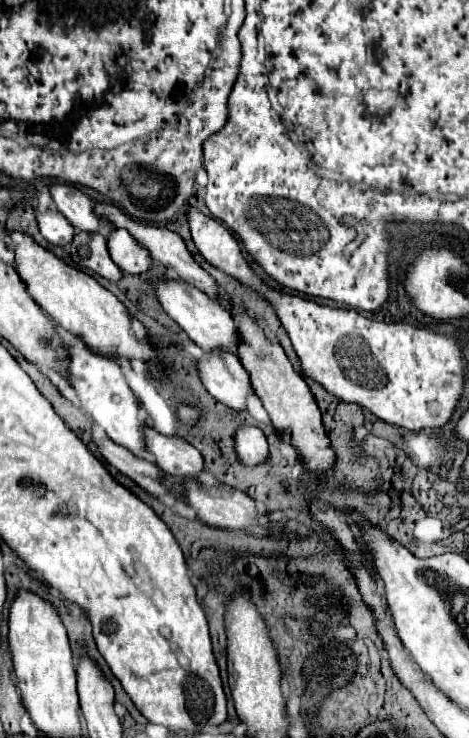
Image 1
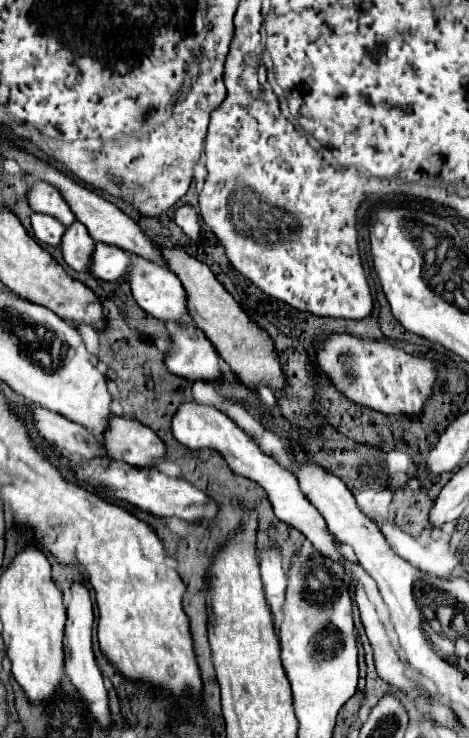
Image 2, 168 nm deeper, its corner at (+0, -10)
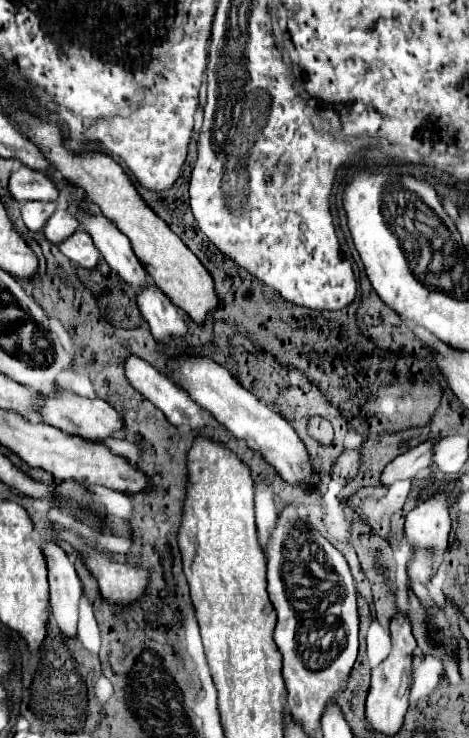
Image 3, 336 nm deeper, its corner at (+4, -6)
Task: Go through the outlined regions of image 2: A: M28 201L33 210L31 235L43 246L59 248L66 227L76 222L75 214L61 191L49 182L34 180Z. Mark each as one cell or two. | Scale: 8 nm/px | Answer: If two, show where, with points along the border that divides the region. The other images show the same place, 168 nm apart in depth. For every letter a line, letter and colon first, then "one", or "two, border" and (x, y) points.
A: two, border (33, 213), (40, 212), (52, 215), (66, 226)

